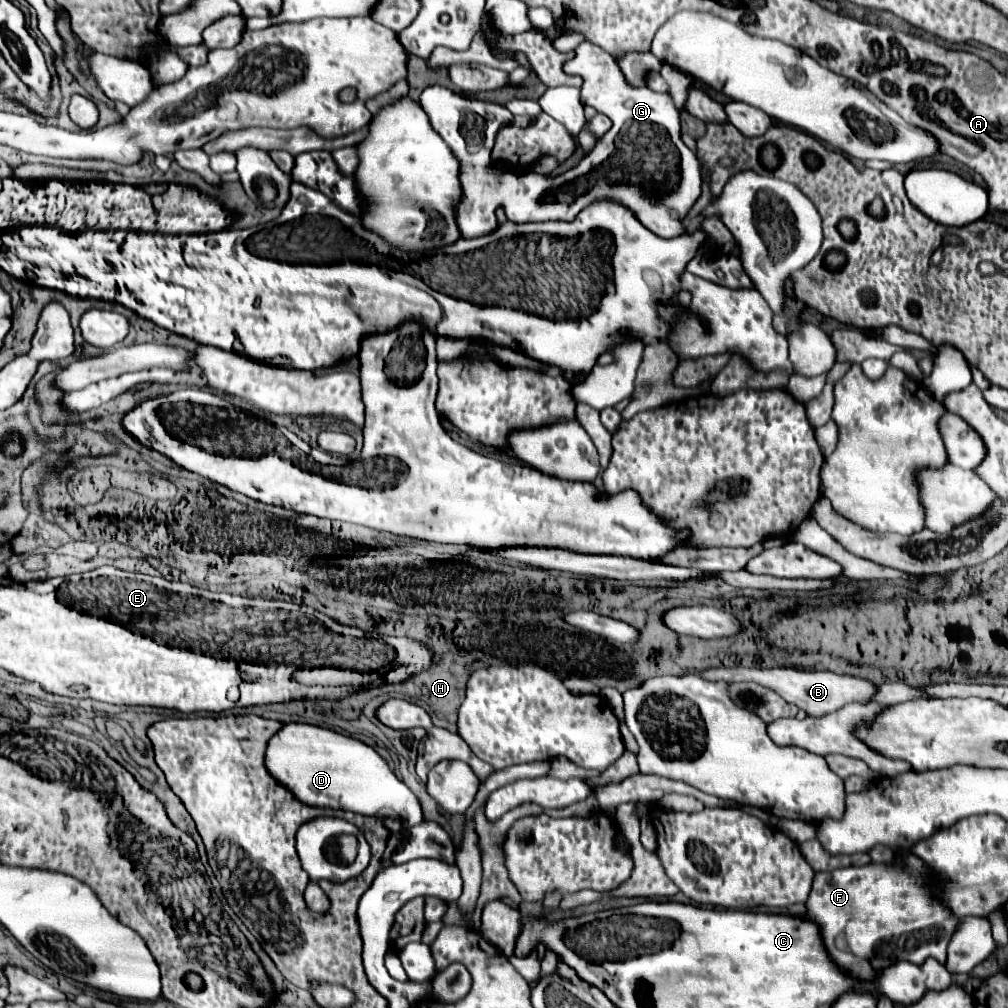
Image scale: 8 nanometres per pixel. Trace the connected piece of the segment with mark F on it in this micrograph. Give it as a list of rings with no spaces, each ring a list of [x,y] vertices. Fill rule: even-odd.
[[[909,853],[901,855],[895,863],[889,865],[869,863],[863,867],[837,869],[833,873],[815,873],[813,889],[805,907],[807,911],[803,917],[813,919],[813,923],[821,927],[821,937],[825,943],[825,951],[829,951],[829,957],[839,963],[839,967],[845,967],[845,971],[849,971],[853,979],[869,983],[877,979],[877,971],[893,965],[895,961],[909,961],[921,965],[927,957],[933,957],[945,965],[945,949],[959,923],[959,919],[953,917],[943,903],[931,897],[925,865],[921,863],[921,859]],[[837,935],[843,939],[843,943],[837,941]]]

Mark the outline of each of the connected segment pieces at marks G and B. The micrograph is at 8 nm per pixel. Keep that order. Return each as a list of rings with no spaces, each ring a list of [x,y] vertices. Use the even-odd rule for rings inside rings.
[[[581,43],[575,53],[577,55],[565,63],[565,71],[583,77],[583,103],[589,103],[599,113],[607,115],[613,127],[575,169],[569,169],[559,177],[539,175],[533,181],[533,175],[525,171],[499,173],[491,169],[491,141],[495,139],[497,129],[513,123],[513,115],[503,105],[471,101],[441,85],[429,85],[421,93],[419,101],[429,115],[431,127],[461,161],[463,197],[457,207],[457,223],[465,239],[489,235],[489,231],[493,231],[493,219],[497,219],[497,207],[503,207],[507,219],[513,223],[539,223],[553,219],[573,221],[581,209],[603,197],[629,207],[635,217],[659,237],[671,239],[683,233],[681,219],[699,199],[703,181],[695,153],[681,141],[679,111],[675,107],[665,111],[663,101],[669,101],[671,97],[653,91],[639,91],[647,87],[633,87],[627,83],[617,61],[593,43]],[[661,183],[665,183],[663,189],[659,189]]]
[[[715,667],[715,669],[703,669],[703,671],[689,671],[697,677],[709,679],[709,681],[755,681],[763,687],[773,689],[775,693],[779,693],[785,701],[795,703],[801,711],[805,711],[807,715],[819,717],[825,713],[831,713],[835,709],[841,709],[845,703],[849,701],[857,701],[857,703],[867,703],[869,697],[875,693],[875,685],[857,677],[849,677],[849,675],[837,675],[837,673],[829,673],[829,671],[797,671],[797,669],[745,669],[745,667],[735,667],[735,669],[727,669],[727,667]]]

